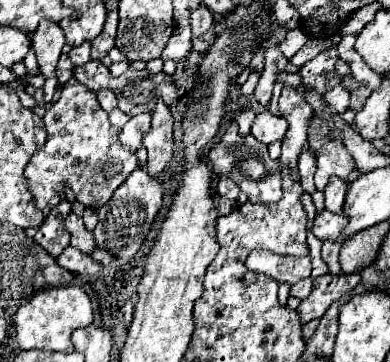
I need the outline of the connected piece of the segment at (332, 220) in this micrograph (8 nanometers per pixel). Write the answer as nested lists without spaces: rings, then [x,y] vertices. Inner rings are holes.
[[[322,211],[316,215],[314,225],[312,225],[312,233],[320,239],[320,241],[336,241],[344,227],[346,227],[348,217],[346,215],[334,215],[330,211]]]

